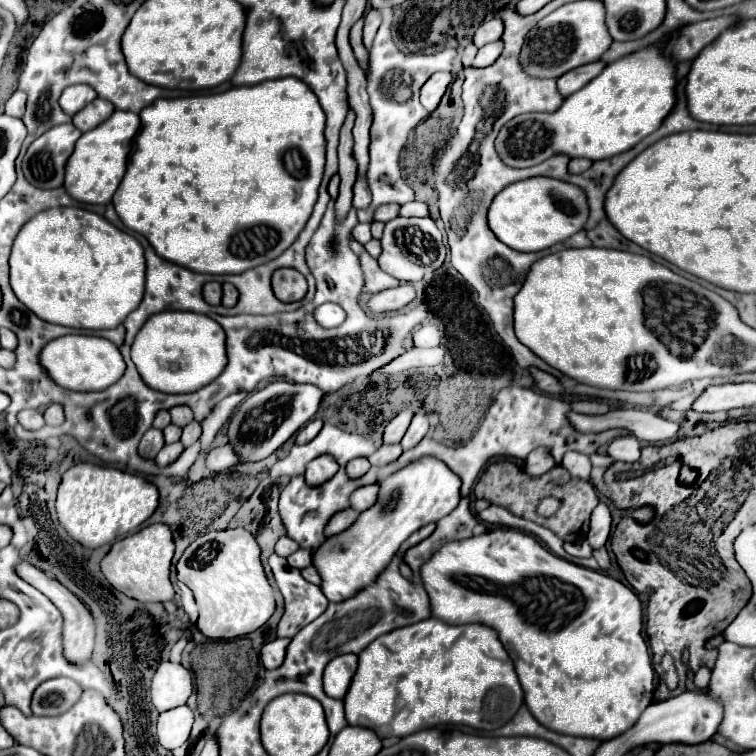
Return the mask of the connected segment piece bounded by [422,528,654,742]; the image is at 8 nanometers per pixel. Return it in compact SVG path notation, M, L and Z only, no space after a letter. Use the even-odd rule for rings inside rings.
M496 528L482 536L450 542L422 566L432 616L448 624L484 624L498 632L524 690L532 716L548 730L612 740L632 728L652 702L654 670L642 638L642 606L632 588L602 572L572 564L548 552L536 538L520 530Z

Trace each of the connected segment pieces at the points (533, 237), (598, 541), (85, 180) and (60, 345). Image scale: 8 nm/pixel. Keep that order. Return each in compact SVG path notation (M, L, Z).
M544 176L506 186L490 204L488 226L500 242L518 252L540 252L580 232L588 220L588 202L578 186Z
M600 502L590 518L590 532L588 532L588 542L590 546L602 548L610 536L610 528L612 528L612 518L610 518L610 510L604 502Z
M116 110L104 124L96 126L94 130L84 132L78 142L76 150L72 152L66 164L66 192L84 204L110 204L124 172L126 160L132 150L132 140L140 128L140 118L134 112L120 112Z
M68 334L50 340L40 350L40 364L48 372L54 384L62 388L70 388L74 392L106 390L124 374L122 354L110 340L96 338L96 336L82 336L82 334Z

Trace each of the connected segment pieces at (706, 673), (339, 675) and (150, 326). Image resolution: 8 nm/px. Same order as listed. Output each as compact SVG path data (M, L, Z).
M700 666L700 670L694 676L694 684L696 684L698 690L706 690L708 682L710 682L710 668L708 666Z
M340 654L324 668L324 692L332 698L344 698L352 676L356 672L358 658L354 654Z
M160 312L156 316L150 316L140 332L136 334L132 348L130 348L130 358L136 364L136 370L140 372L140 378L144 384L148 384L152 390L160 390L166 394L188 394L204 388L210 384L226 366L226 334L218 322L204 314L196 312Z

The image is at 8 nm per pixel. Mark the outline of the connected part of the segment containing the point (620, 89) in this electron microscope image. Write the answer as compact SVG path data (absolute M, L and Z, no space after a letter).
M648 46L638 52L632 52L612 64L608 64L600 76L590 84L564 98L562 106L556 112L532 112L512 118L500 130L496 138L496 152L502 162L512 168L528 168L552 158L552 154L566 154L568 158L588 158L592 162L618 156L634 148L642 138L658 130L662 120L674 106L674 62L660 52L658 46Z

